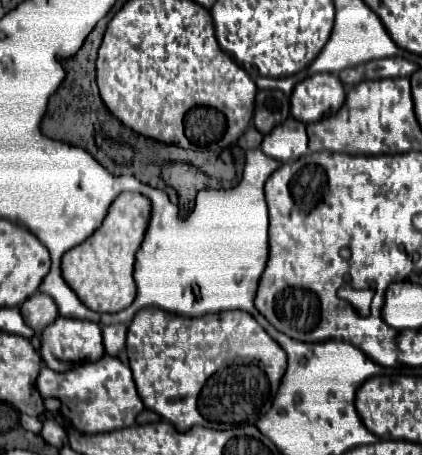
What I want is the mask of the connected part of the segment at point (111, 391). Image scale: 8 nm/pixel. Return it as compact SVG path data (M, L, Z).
M103 355L95 363L87 363L65 373L53 373L43 365L37 377L37 391L45 399L59 399L61 415L81 433L105 433L131 427L135 417L143 411L143 401L137 395L131 369L111 355Z

